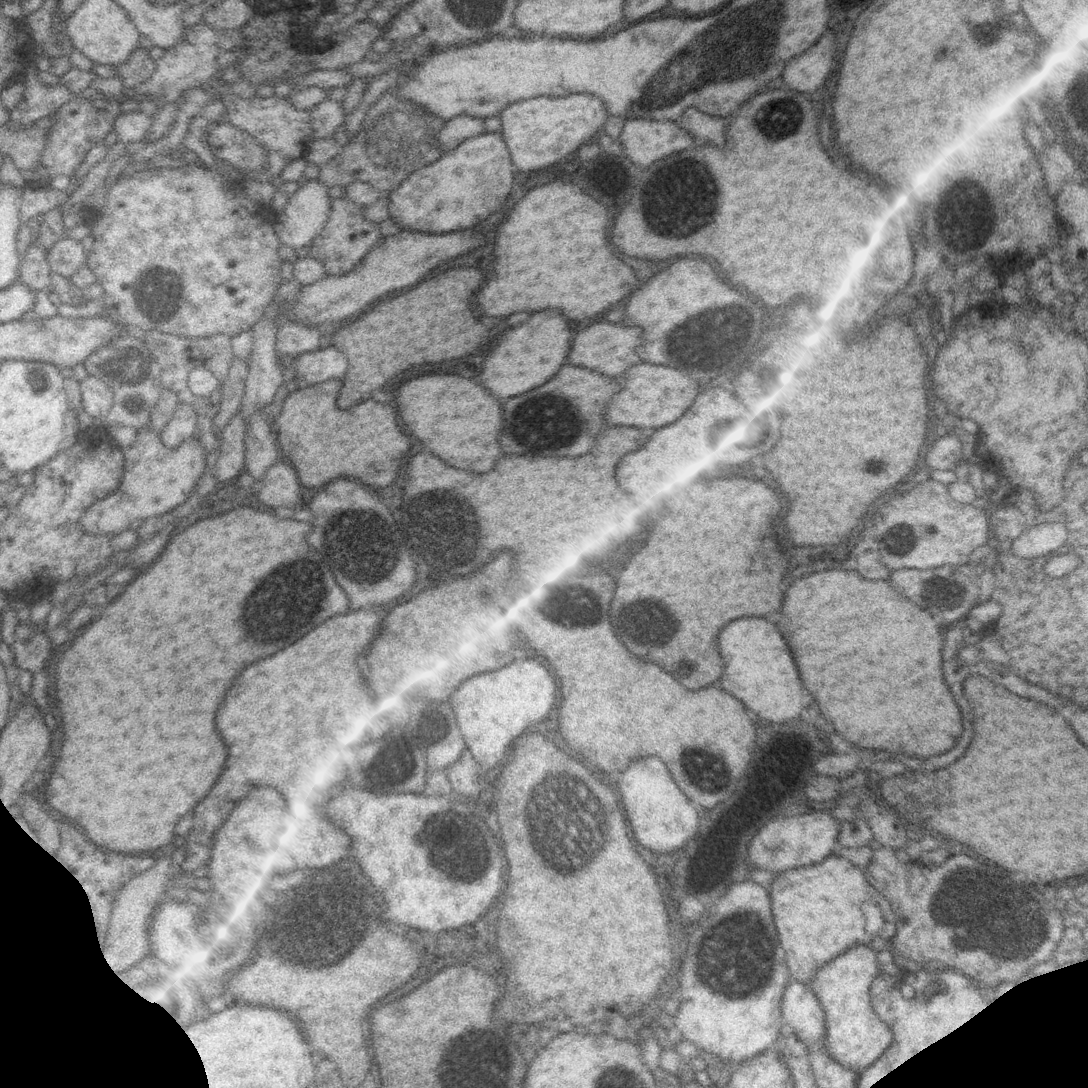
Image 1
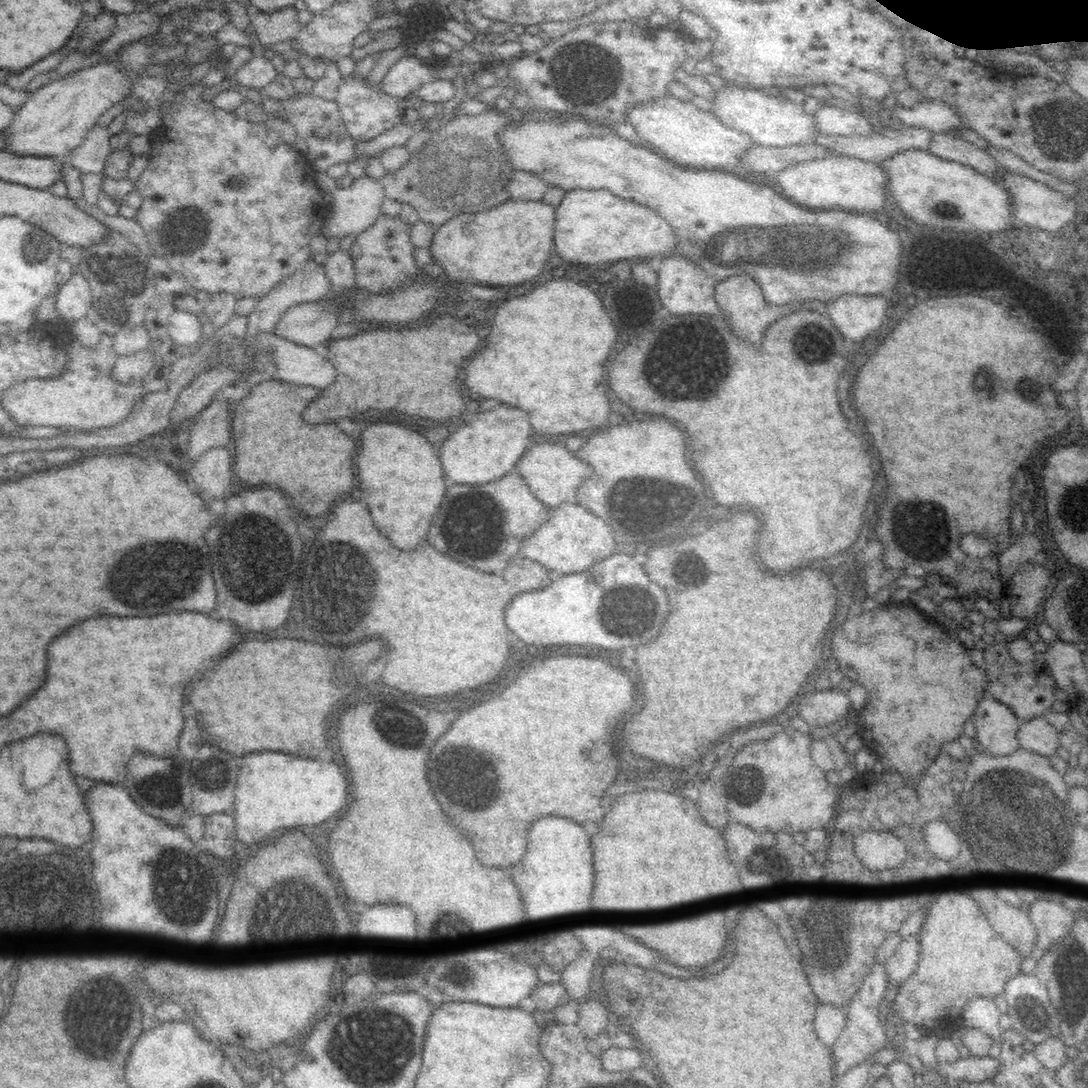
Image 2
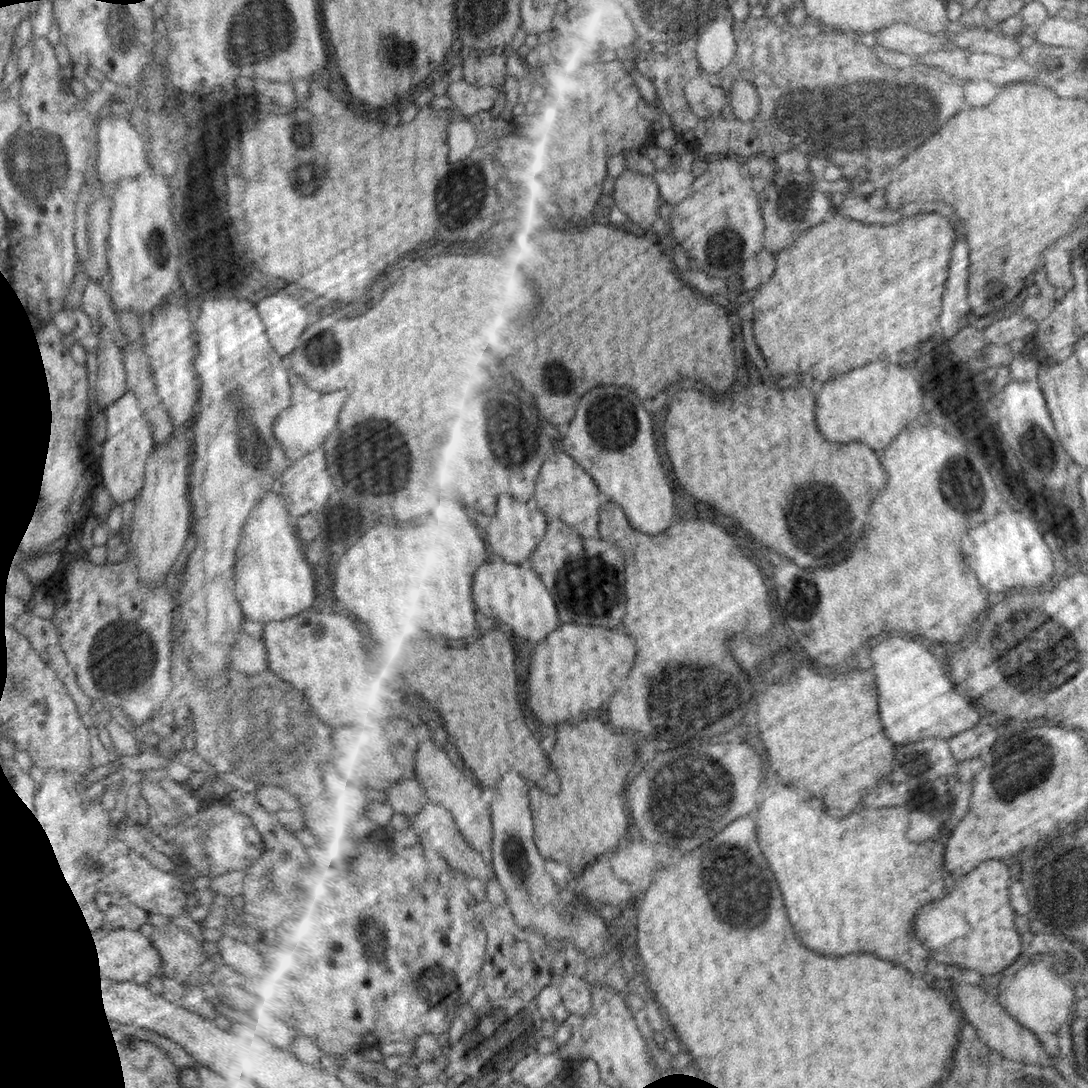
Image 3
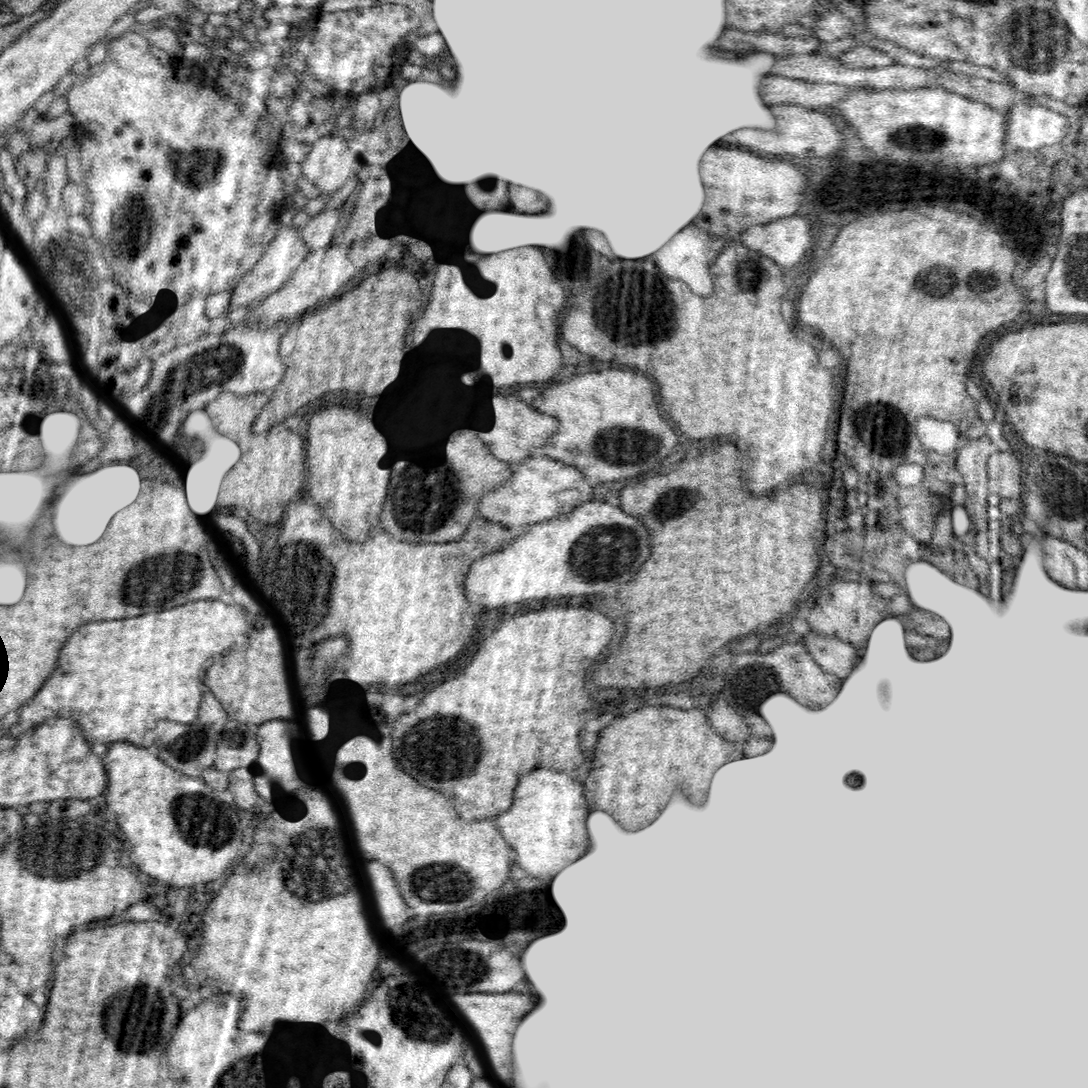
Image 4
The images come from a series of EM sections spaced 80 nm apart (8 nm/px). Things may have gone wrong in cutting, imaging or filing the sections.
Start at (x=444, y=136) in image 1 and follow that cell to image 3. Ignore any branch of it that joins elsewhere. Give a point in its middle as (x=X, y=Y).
(x=248, y=654)

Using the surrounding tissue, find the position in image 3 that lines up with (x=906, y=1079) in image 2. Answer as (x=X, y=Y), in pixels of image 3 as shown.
(x=998, y=3)

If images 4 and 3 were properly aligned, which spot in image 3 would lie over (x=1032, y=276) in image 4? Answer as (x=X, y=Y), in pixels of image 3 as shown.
(x=283, y=90)

